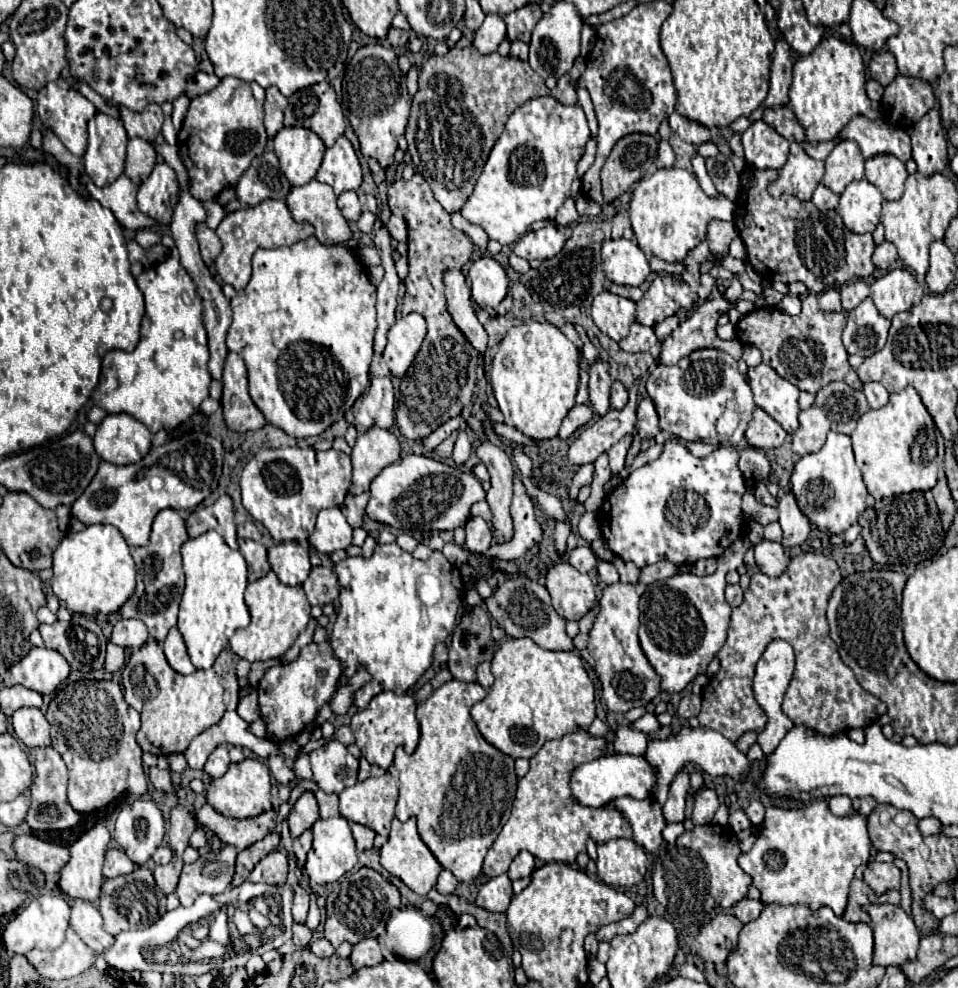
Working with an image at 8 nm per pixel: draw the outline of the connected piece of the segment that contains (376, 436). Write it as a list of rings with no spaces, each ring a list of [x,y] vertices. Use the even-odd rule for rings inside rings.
[[[372,427],[366,433],[358,435],[356,445],[352,449],[352,485],[350,493],[360,495],[370,489],[374,477],[382,473],[384,467],[396,463],[400,459],[398,439],[380,427]]]

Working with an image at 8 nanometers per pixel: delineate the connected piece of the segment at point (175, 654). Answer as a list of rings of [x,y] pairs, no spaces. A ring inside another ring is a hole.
[[[172,627],[166,641],[164,641],[164,653],[166,653],[166,659],[170,663],[170,667],[174,671],[178,671],[180,675],[190,675],[196,671],[196,667],[192,665],[188,653],[186,653],[186,645],[182,641],[182,635],[178,631],[178,627]]]

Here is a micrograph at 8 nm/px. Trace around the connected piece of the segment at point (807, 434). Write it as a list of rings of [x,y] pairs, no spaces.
[[[834,381],[828,383],[826,387],[822,387],[816,395],[816,401],[810,409],[800,411],[800,427],[794,433],[794,441],[792,441],[792,451],[798,455],[806,455],[806,453],[814,453],[818,451],[824,443],[826,443],[826,433],[828,431],[838,431],[844,435],[850,435],[856,427],[856,421],[868,411],[868,403],[862,391],[854,391],[852,387],[848,387],[842,381]]]

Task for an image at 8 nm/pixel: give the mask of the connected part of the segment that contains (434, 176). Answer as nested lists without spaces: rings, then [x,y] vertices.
[[[474,45],[456,49],[452,47],[446,55],[432,55],[418,73],[418,93],[412,99],[410,117],[406,125],[406,139],[408,139],[408,153],[412,157],[412,163],[416,171],[428,181],[428,185],[434,191],[436,201],[446,211],[460,211],[468,195],[472,193],[476,179],[482,173],[484,161],[488,159],[488,153],[492,151],[494,143],[498,141],[508,117],[516,107],[520,107],[524,101],[540,95],[552,95],[558,101],[572,105],[576,103],[576,91],[570,87],[570,77],[564,75],[558,79],[558,87],[550,91],[544,85],[544,79],[528,65],[528,61],[514,59],[510,55],[502,57],[498,53],[482,55]]]

